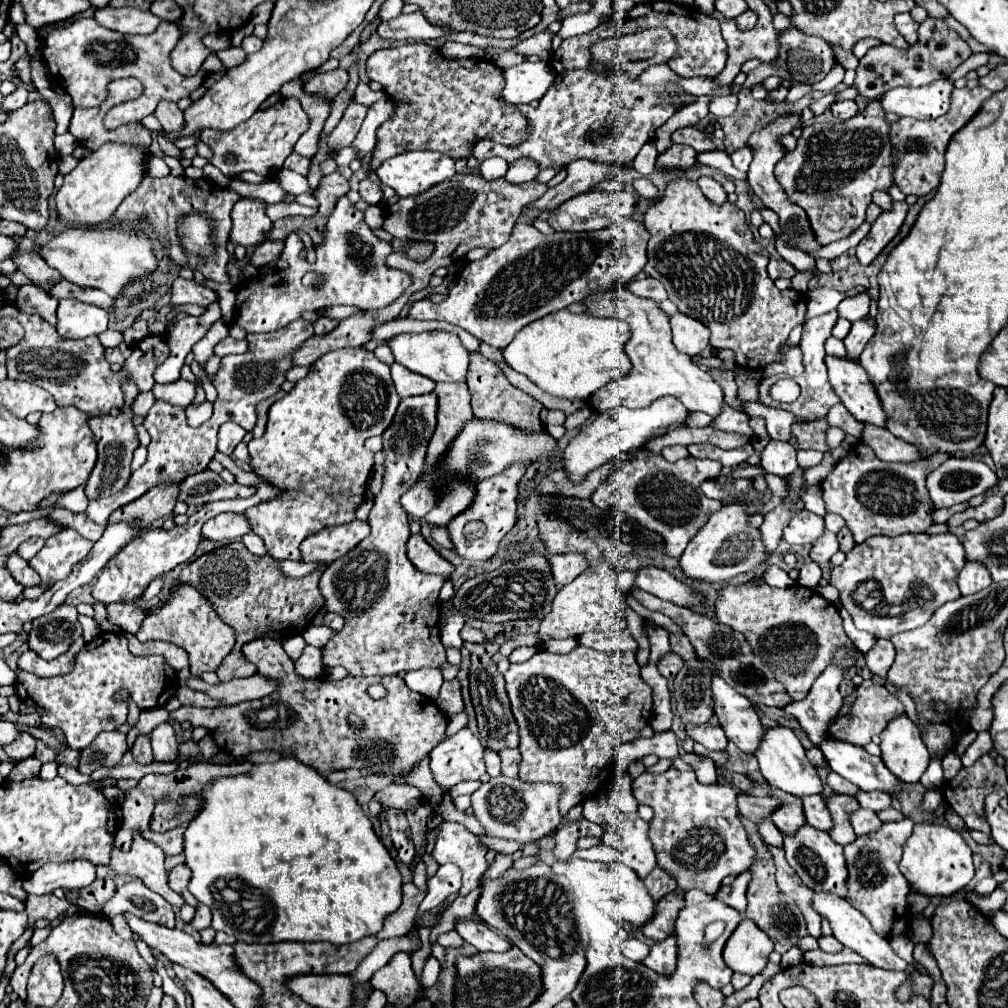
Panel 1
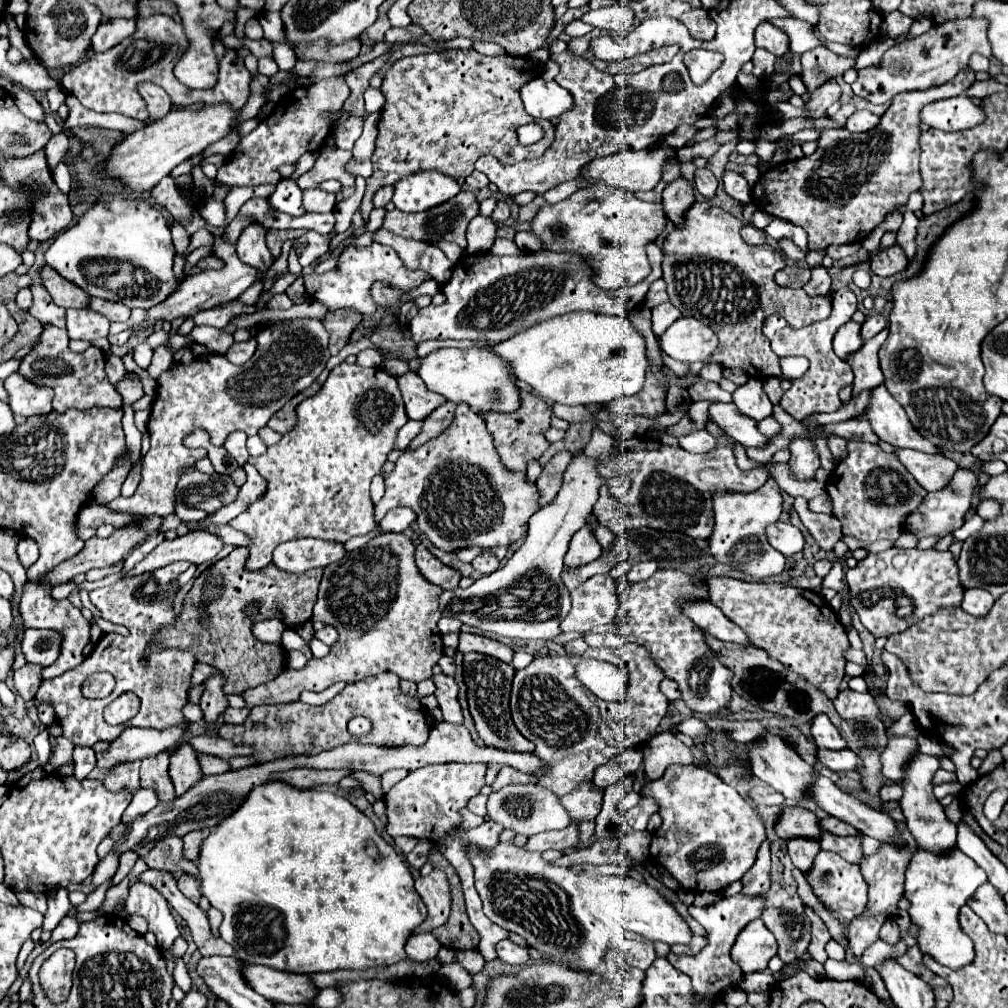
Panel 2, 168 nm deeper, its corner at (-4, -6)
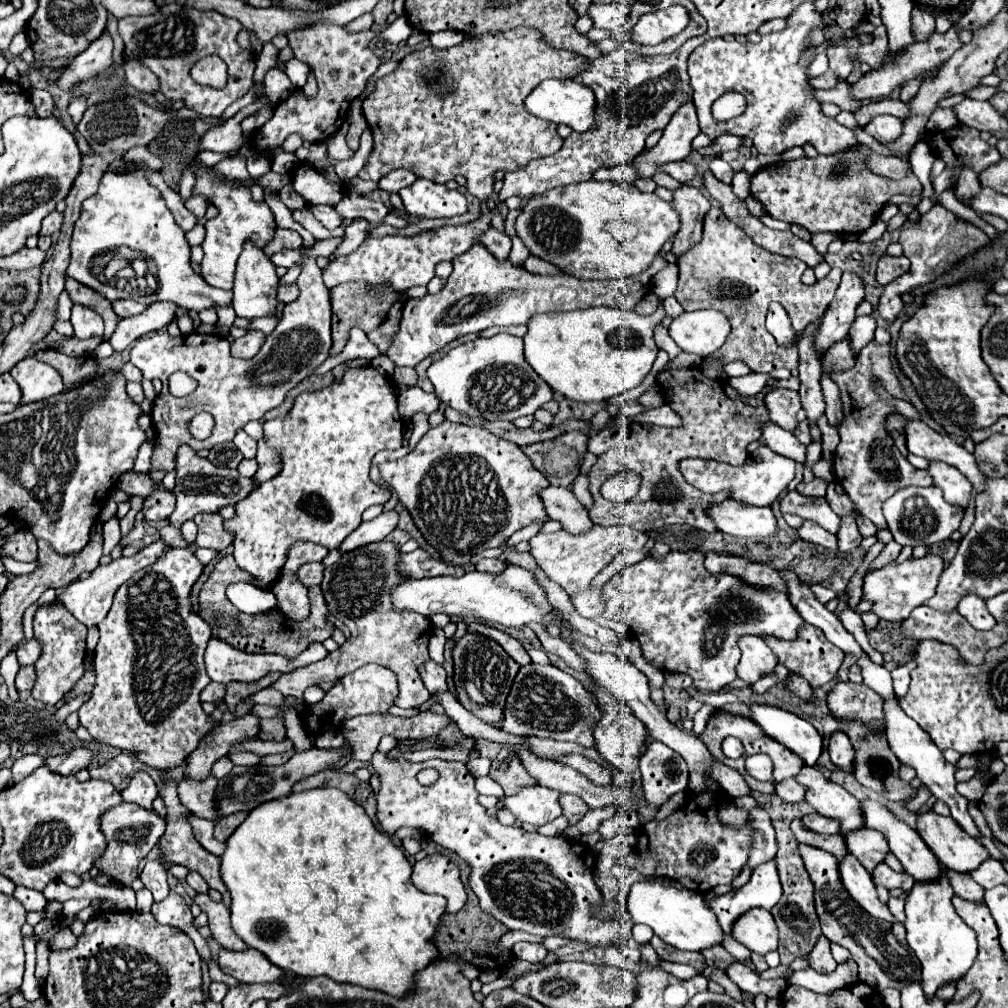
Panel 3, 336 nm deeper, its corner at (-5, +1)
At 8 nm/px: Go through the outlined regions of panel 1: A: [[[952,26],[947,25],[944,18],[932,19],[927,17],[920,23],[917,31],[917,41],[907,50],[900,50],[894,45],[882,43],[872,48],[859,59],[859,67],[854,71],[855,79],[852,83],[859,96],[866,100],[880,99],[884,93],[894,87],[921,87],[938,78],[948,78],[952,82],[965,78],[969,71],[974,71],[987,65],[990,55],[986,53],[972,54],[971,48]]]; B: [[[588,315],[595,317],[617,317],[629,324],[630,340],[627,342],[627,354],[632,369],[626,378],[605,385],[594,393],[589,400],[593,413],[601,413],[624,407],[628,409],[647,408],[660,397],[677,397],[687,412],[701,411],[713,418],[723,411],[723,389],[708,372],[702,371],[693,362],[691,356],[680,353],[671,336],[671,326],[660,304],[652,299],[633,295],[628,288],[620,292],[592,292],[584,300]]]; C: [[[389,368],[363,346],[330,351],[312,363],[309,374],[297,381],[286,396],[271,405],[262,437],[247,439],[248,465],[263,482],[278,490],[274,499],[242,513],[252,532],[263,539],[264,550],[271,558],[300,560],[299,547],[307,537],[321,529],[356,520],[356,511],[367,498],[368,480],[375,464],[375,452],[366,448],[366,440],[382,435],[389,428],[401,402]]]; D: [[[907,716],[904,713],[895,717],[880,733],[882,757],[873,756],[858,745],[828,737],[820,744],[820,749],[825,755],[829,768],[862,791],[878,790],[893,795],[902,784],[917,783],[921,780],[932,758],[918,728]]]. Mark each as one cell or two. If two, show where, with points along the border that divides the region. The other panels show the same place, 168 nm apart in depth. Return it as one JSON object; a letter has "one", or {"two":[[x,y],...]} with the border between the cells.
{"A":{"two":[[972,54],[959,66],[948,78]]},"B":"one","C":"one","D":{"two":[[882,757],[884,765],[902,783]]}}

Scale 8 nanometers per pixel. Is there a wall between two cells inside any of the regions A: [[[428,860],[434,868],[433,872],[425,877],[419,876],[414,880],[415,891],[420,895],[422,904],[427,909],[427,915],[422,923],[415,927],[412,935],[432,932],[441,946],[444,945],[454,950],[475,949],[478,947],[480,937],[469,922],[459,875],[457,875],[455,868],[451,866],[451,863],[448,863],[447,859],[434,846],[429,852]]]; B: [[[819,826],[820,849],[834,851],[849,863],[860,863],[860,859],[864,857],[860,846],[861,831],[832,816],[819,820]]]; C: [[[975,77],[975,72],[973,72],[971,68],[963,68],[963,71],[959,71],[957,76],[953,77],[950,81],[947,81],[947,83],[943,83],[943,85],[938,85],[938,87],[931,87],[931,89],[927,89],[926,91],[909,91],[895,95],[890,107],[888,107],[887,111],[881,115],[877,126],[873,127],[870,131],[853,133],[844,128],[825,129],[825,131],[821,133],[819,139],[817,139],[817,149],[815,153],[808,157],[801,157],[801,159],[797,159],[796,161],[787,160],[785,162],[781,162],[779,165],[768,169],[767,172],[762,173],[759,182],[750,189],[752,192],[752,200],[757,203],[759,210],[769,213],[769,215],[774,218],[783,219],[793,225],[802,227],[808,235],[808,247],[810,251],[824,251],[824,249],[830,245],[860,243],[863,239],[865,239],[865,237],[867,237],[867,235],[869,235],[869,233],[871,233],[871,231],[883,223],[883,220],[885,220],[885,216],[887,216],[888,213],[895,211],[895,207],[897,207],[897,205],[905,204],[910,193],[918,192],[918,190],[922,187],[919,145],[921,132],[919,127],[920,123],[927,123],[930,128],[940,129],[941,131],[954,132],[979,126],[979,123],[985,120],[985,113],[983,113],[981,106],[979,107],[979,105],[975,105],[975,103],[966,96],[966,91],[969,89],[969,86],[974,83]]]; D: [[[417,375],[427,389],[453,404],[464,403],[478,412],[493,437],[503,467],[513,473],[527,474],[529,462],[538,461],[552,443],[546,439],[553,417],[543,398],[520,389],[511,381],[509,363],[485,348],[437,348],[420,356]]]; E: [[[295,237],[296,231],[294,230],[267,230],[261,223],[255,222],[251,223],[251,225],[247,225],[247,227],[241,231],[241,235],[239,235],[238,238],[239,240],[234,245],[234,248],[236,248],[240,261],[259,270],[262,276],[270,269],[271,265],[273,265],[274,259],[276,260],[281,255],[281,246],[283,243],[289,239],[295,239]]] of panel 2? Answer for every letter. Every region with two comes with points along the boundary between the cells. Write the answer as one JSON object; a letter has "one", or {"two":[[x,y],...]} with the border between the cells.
{"A":{"two":[[434,870],[439,869],[446,877],[449,887],[450,905],[446,920],[431,931]]},"B":{"two":[[820,828],[826,829],[832,834],[856,835],[859,838]]},"C":{"two":[[965,94],[929,102],[919,112],[920,122]]},"D":{"two":[[520,391],[519,404],[516,409],[511,411],[486,409],[478,412]]},"E":{"two":[[268,230],[265,233],[265,243],[268,251],[274,258]]}}

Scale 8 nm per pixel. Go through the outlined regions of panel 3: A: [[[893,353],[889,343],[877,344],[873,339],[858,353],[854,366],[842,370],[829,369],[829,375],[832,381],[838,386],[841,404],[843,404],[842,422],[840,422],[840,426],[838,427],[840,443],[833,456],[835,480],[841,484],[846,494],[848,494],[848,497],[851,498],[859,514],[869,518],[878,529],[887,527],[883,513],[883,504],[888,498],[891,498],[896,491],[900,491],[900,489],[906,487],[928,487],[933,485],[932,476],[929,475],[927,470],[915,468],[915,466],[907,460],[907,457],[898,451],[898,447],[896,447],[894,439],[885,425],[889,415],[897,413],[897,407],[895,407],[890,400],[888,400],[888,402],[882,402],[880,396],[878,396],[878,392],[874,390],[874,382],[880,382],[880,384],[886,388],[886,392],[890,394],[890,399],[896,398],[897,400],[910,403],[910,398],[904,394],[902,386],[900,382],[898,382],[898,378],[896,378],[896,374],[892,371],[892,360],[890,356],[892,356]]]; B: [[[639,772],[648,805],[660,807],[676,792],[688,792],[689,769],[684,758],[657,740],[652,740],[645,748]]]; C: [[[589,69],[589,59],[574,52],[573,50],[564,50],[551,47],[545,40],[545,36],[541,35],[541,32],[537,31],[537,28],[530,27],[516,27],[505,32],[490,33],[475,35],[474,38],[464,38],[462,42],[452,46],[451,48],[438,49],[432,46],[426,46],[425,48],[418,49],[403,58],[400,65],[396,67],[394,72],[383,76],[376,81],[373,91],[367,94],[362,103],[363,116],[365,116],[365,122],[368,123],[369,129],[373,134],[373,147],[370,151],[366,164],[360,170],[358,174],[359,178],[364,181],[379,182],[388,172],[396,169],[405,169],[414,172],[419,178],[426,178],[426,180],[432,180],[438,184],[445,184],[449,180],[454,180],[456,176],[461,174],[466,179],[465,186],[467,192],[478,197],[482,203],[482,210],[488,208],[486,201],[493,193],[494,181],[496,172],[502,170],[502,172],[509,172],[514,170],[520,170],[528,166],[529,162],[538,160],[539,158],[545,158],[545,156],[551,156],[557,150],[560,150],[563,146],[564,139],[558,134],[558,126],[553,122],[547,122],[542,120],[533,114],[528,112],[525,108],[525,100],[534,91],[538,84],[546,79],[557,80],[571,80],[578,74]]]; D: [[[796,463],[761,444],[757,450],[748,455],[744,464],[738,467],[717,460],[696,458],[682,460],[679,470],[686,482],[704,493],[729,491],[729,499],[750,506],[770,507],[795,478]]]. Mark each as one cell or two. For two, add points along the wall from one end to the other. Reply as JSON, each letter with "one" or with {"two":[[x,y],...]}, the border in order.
{"A":"one","B":"one","C":"one","D":"one"}

